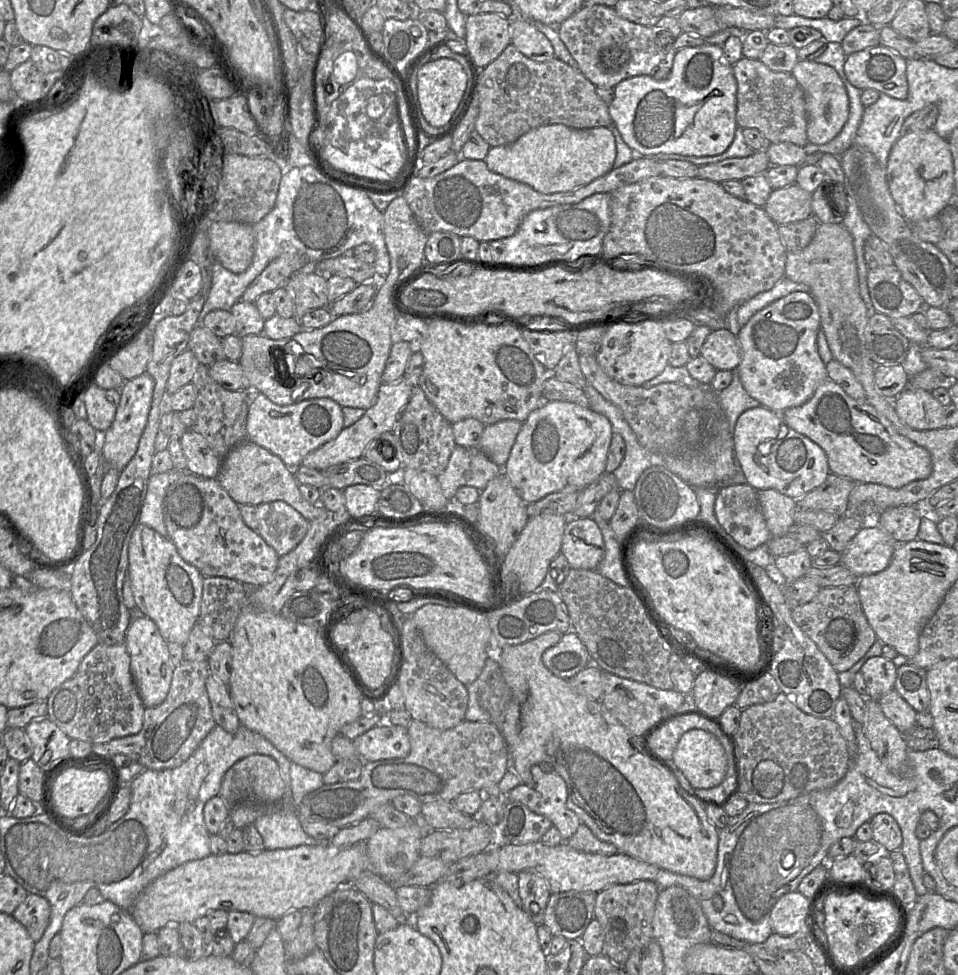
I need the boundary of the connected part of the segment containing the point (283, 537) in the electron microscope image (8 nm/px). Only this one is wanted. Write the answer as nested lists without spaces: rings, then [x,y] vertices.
[[[272,501],[256,507],[257,533],[281,557],[292,551],[309,530],[309,521],[284,501]]]

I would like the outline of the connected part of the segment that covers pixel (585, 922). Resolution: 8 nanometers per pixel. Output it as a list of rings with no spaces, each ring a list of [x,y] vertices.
[[[575,891],[552,893],[543,924],[553,936],[564,937],[567,941],[580,939],[594,919],[596,894]]]

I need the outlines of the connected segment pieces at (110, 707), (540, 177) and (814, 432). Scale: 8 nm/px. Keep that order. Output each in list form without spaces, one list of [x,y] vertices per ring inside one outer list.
[[[125,642],[118,645],[99,643],[93,647],[74,676],[52,691],[47,706],[47,718],[71,740],[103,744],[140,732],[145,706],[131,674],[130,655]]]
[[[550,124],[528,131],[511,144],[490,147],[484,160],[492,172],[527,184],[542,194],[553,194],[576,190],[605,175],[613,168],[615,158],[615,137],[609,127],[576,129],[563,124]]]
[[[830,379],[821,383],[807,402],[787,409],[781,415],[788,427],[805,435],[825,451],[831,473],[856,483],[876,483],[897,489],[924,480],[932,473],[931,456],[927,449],[900,435],[872,405],[857,402]]]

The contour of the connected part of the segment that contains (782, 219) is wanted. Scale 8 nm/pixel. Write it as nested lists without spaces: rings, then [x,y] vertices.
[[[796,184],[772,190],[763,206],[768,216],[777,224],[789,224],[812,215],[812,194]]]

